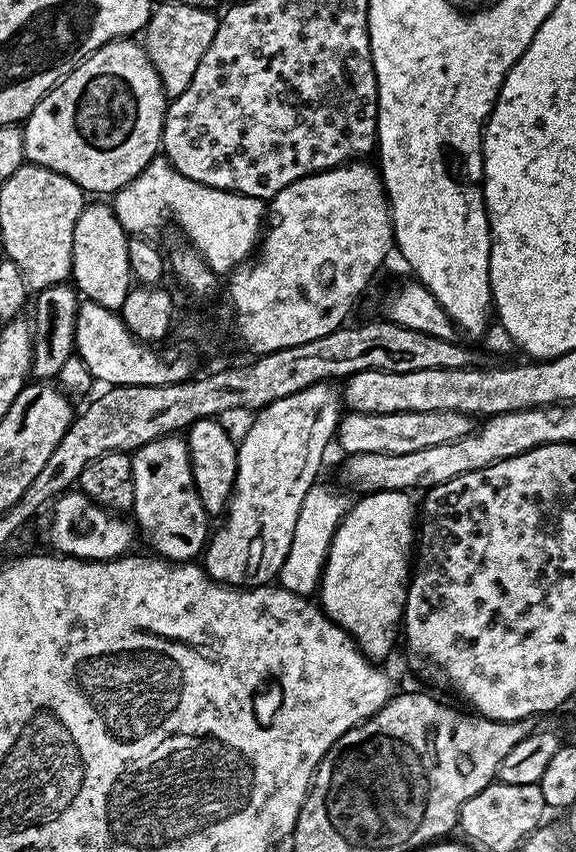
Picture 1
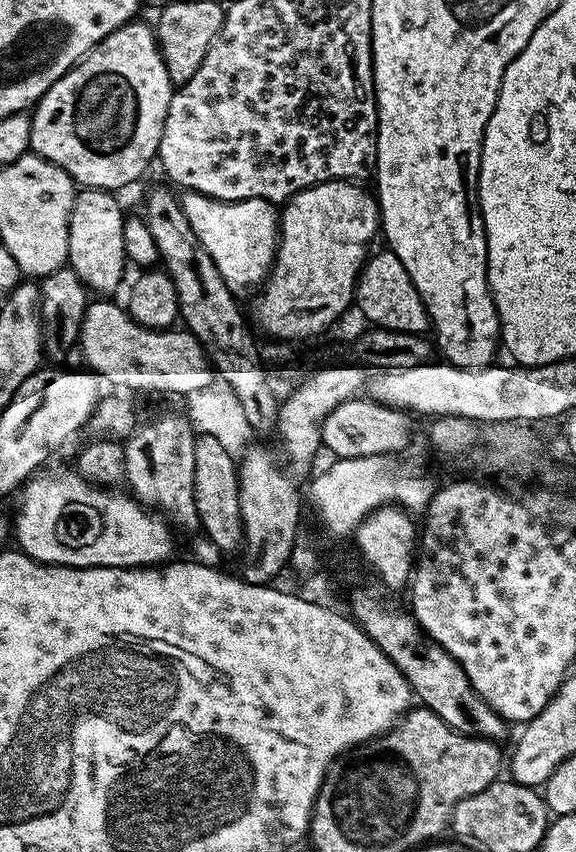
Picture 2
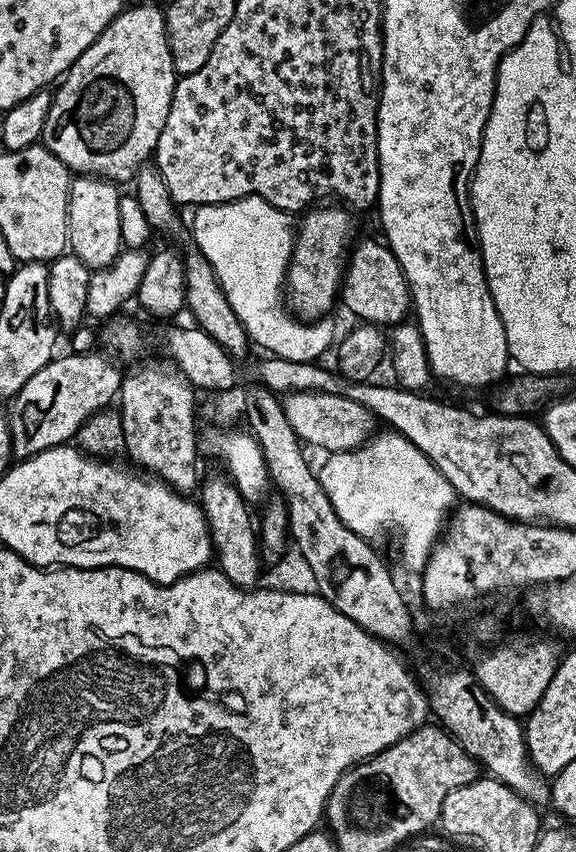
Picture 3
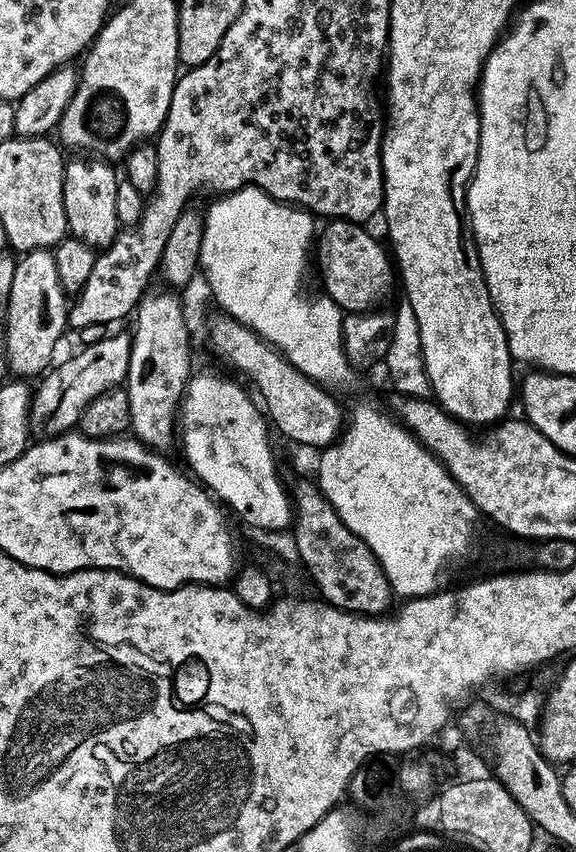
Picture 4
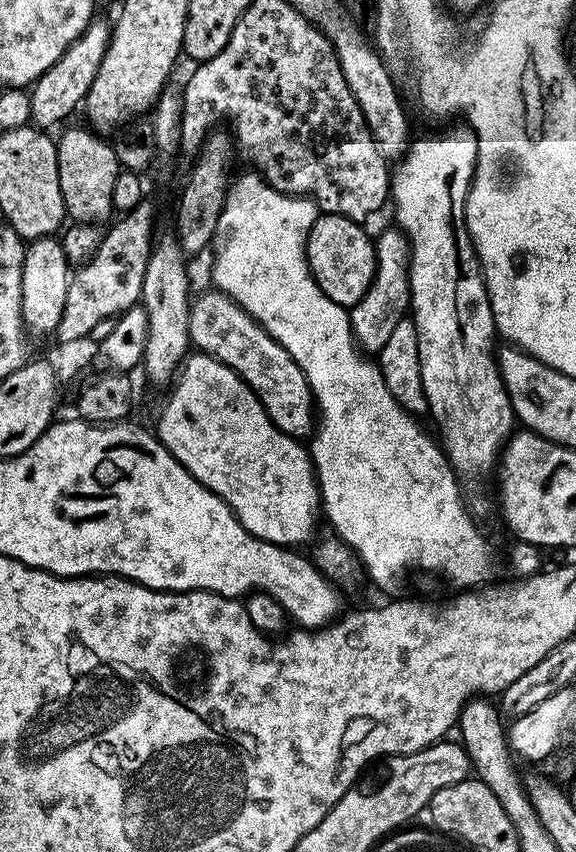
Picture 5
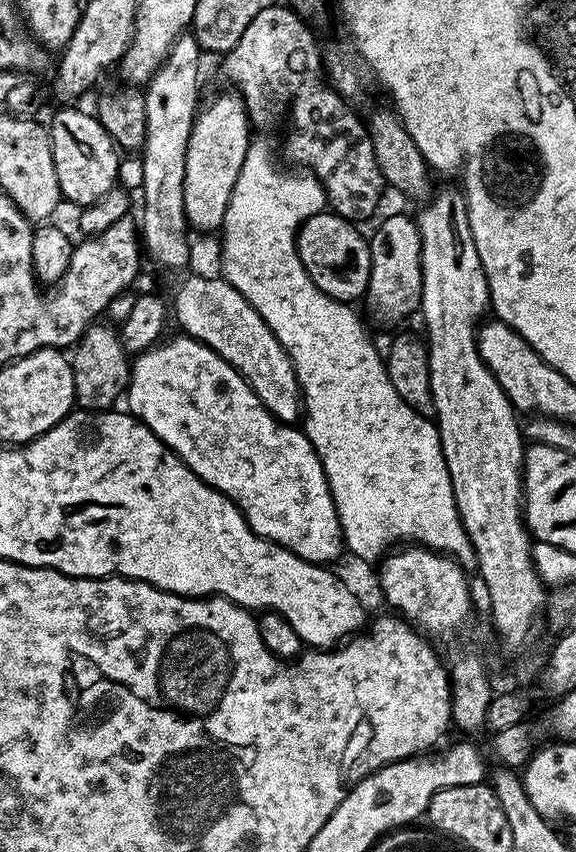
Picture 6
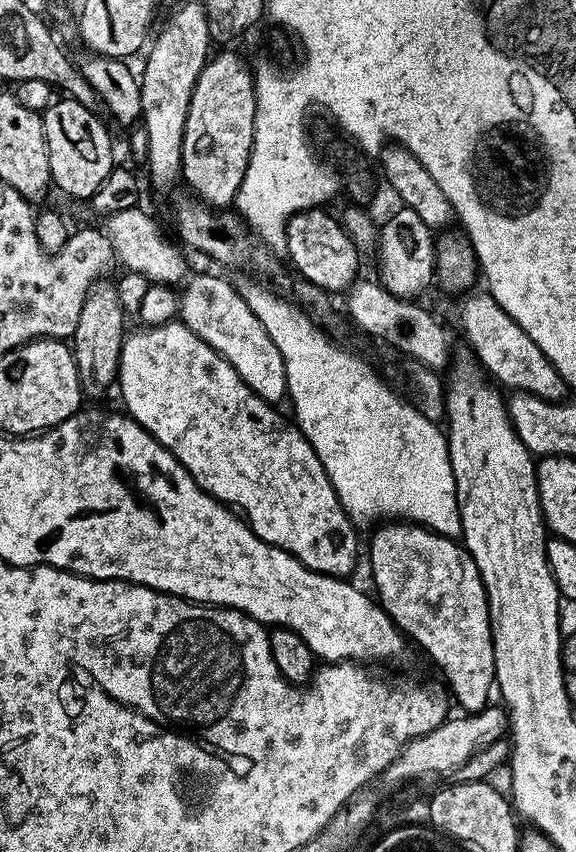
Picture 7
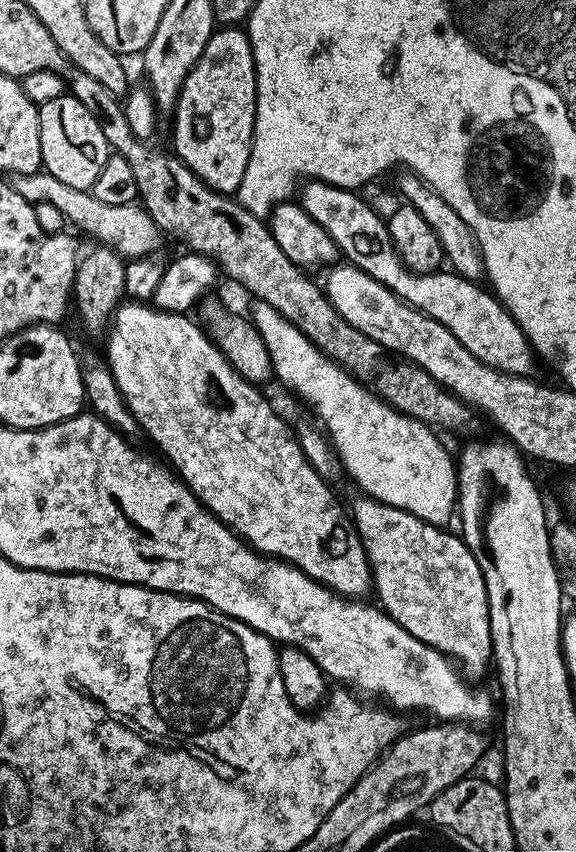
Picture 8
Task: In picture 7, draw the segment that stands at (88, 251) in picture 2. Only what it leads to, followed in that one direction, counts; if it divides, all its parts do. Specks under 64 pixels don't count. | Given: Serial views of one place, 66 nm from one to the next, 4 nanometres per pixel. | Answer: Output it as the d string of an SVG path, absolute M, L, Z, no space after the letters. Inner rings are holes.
M71 98L57 99L42 115L52 184L76 200L91 201L94 190L102 186L106 174L110 174L114 166L112 140L104 129L105 121Z

